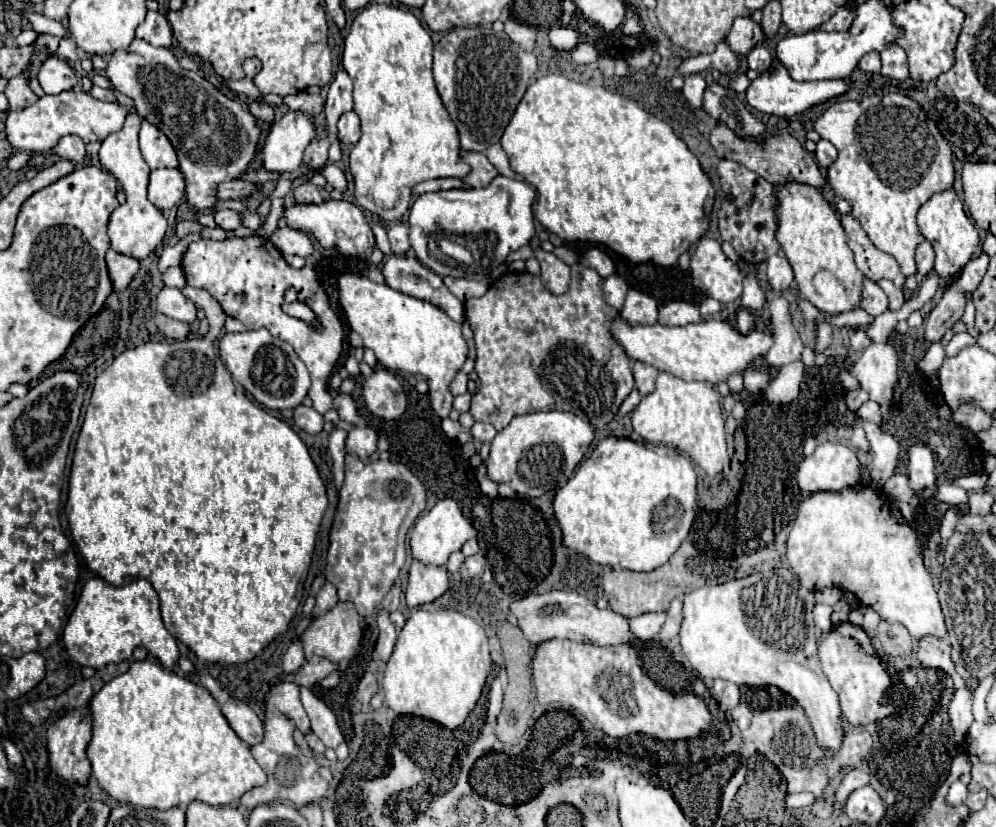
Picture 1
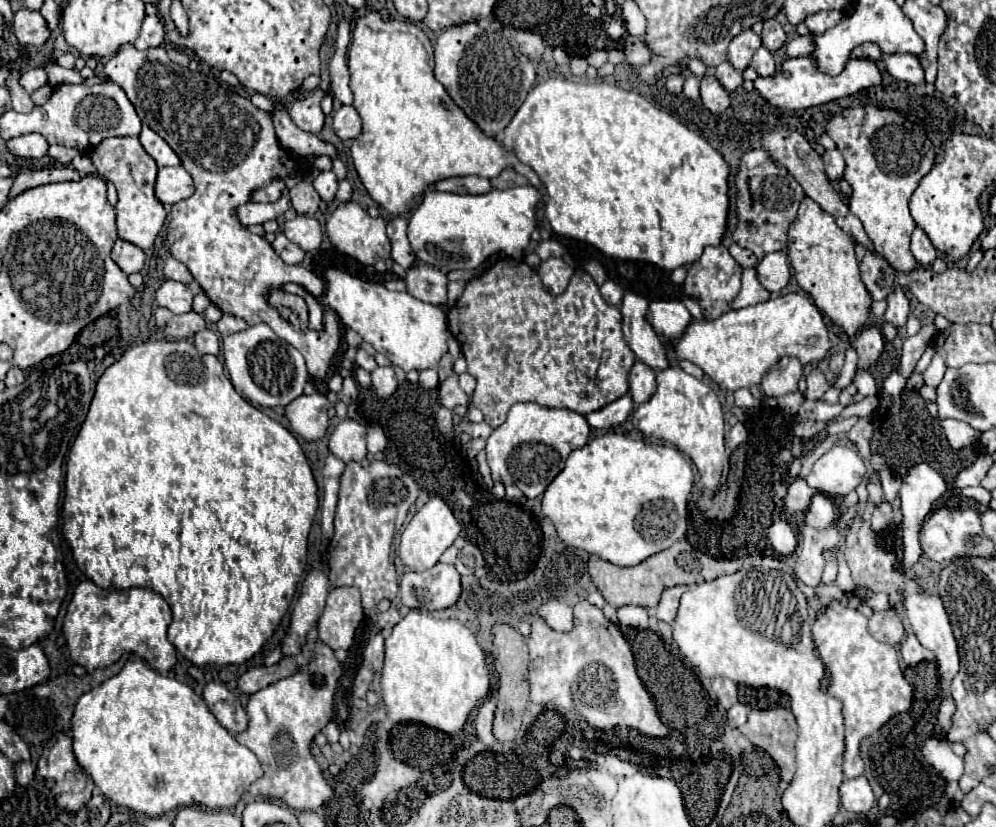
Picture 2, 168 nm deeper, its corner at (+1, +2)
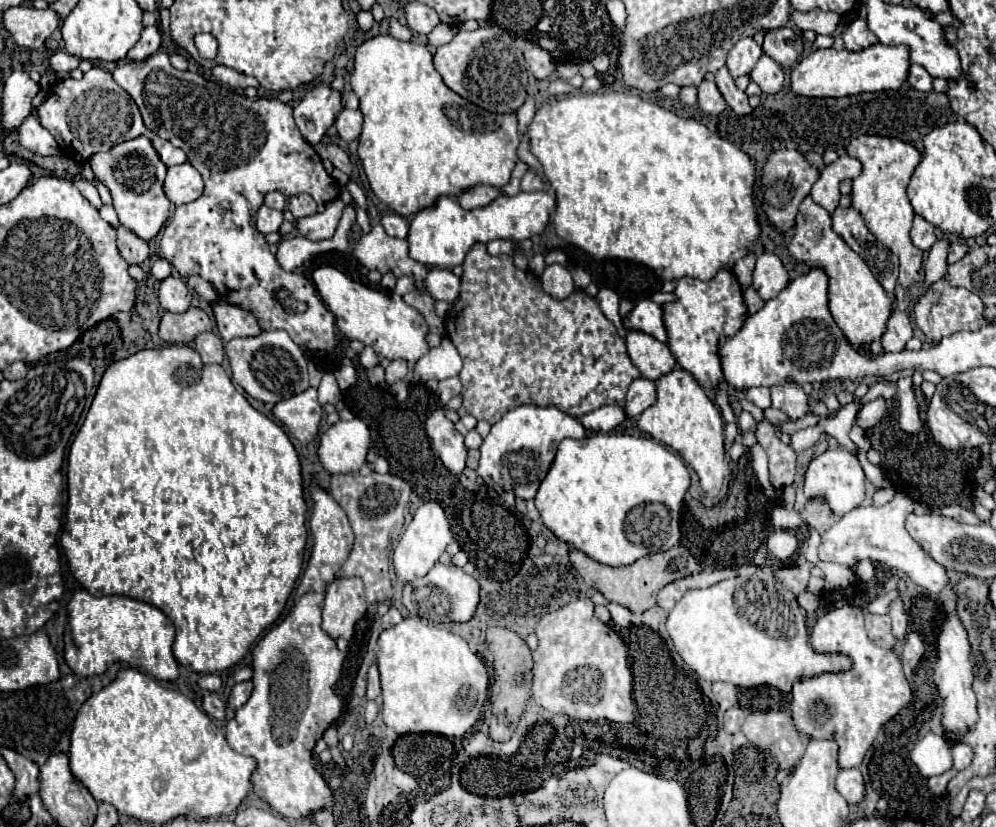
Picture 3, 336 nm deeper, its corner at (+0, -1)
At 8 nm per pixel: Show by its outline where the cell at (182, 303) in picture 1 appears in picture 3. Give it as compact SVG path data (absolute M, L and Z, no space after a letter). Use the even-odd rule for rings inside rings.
M168 277L168 279L164 279L160 283L158 301L160 301L160 305L162 305L164 311L184 313L190 307L192 291L186 285L186 281L182 281L180 277Z

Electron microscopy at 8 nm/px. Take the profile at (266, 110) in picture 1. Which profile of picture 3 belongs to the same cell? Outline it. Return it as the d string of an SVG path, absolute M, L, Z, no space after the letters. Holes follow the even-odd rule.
M318 143L318 145L314 145L314 149L316 149L316 153L318 153L322 159L330 159L336 169L344 171L346 175L352 175L350 157L348 157L346 151L342 151L338 145L324 145L324 143Z

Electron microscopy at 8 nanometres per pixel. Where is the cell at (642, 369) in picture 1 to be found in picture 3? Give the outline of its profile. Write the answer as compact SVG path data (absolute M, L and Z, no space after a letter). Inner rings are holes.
M634 379L626 393L626 405L624 411L628 417L638 417L644 409L656 403L656 385L650 379Z

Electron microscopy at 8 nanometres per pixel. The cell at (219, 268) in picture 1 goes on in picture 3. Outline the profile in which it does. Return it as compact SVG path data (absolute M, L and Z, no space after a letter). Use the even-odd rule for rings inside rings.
M156 51L144 61L120 61L112 75L114 81L124 91L128 91L136 101L136 105L140 107L144 125L150 131L156 129L156 133L162 139L168 139L172 145L184 149L188 161L204 177L202 197L174 209L174 215L170 223L164 227L160 239L160 255L168 259L170 265L182 277L184 271L188 275L200 275L216 287L220 299L254 311L264 331L282 329L292 337L292 341L296 341L296 345L300 345L306 351L332 351L336 345L334 315L326 309L314 285L304 275L288 273L278 265L276 257L270 253L264 235L254 225L254 209L250 207L250 205L262 205L264 195L270 191L282 191L284 197L288 199L298 193L308 193L318 203L318 211L324 211L324 205L328 201L340 197L340 185L326 173L322 159L318 157L314 147L300 135L292 117L292 107L276 99L272 101L264 97L250 99L230 87L226 91L226 85L208 81L198 73L178 71L170 65L168 55L164 51ZM278 289L288 289L296 301L304 301L306 311L286 313L282 303L276 299Z

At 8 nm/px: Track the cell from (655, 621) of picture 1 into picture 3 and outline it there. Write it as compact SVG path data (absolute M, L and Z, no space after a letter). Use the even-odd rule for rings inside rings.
M608 603L606 607L610 611L610 617L612 617L614 625L618 625L618 627L630 627L632 625L632 613L626 607L616 605L616 603Z

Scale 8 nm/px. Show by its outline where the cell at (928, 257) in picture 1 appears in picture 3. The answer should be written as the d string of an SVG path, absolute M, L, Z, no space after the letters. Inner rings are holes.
M916 215L916 217L914 217L914 223L912 223L910 237L912 237L912 243L914 243L916 247L920 247L922 251L928 251L928 249L934 245L934 241L936 241L934 225L930 225L928 221L924 221L924 217Z

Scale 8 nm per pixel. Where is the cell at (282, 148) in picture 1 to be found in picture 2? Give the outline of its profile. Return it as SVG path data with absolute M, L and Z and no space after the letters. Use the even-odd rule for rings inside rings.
M315 90L313 96L307 96L303 100L297 100L289 112L291 112L291 120L305 132L309 134L319 134L321 128L323 128L323 120L325 120L325 114L319 106L323 98L323 92L321 90Z

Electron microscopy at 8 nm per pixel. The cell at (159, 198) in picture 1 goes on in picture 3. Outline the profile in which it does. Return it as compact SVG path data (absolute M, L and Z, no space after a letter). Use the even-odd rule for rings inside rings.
M190 163L168 167L168 175L164 181L164 193L174 205L196 201L202 195L202 189L204 189L202 175Z

